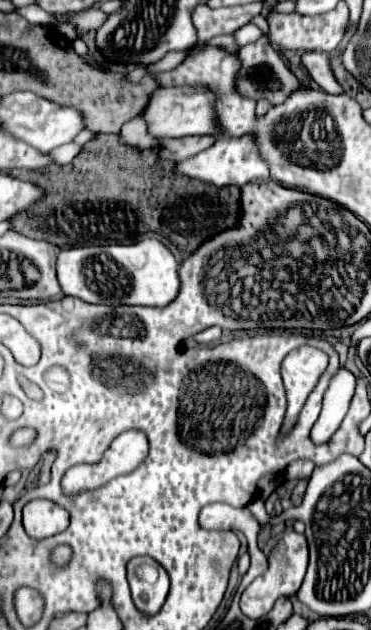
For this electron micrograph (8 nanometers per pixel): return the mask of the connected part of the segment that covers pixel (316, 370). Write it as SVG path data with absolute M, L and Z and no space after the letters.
M300 346L284 358L282 380L286 388L287 411L283 433L290 431L296 424L300 410L315 388L316 380L326 370L328 361L328 356L323 351L312 346Z

